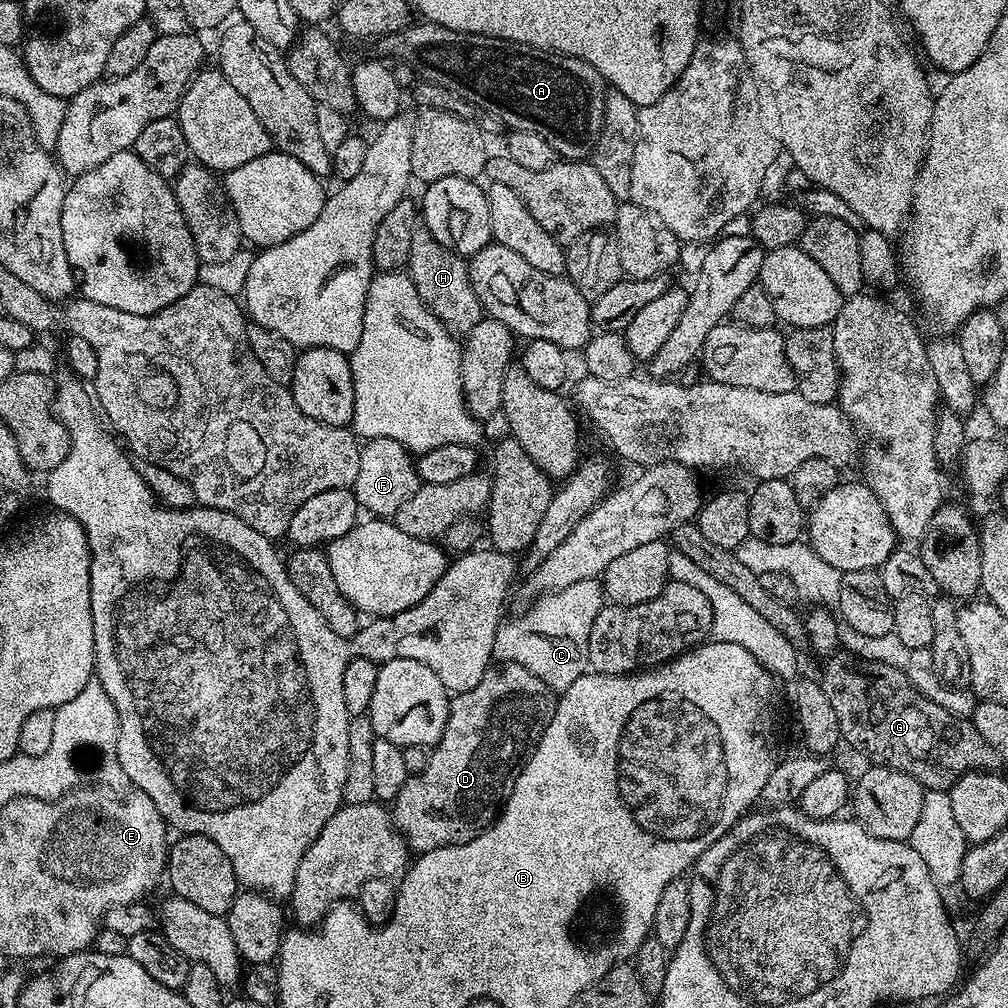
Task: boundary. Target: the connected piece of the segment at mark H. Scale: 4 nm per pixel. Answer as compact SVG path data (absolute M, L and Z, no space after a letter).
M417 226L414 238L410 238L410 258L406 271L422 302L445 324L453 336L463 338L474 330L474 326L478 326L485 311L470 282L468 260L457 254L453 248L442 246L442 242L438 242L438 238L434 238L426 227Z

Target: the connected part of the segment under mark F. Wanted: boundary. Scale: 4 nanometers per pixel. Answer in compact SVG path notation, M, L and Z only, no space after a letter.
M374 438L361 447L358 478L351 489L365 513L376 518L392 518L398 506L420 489L421 483L413 453L404 448L402 442L394 442L394 438Z

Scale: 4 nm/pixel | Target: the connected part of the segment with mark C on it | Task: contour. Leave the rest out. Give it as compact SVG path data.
M599 579L574 582L572 586L566 586L557 592L547 593L529 603L528 608L521 616L513 620L505 619L500 625L498 634L494 638L493 657L497 661L517 664L530 674L542 678L546 686L550 686L553 692L559 694L567 690L578 678L589 671L588 643L590 642L590 626L594 626L594 618L598 618L601 608L605 607L606 597Z

